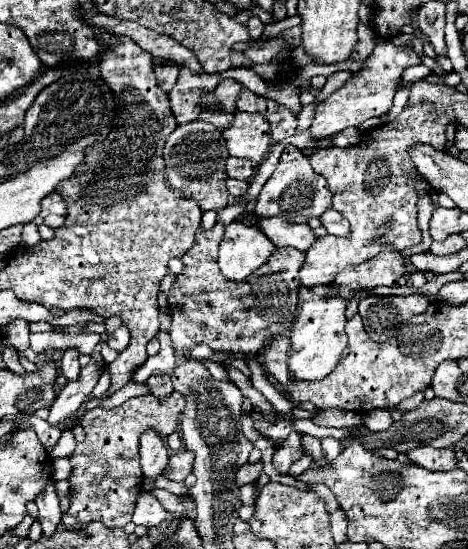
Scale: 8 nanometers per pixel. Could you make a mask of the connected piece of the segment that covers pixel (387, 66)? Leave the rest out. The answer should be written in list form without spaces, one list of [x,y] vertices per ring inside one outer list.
[[[381,41],[375,45],[369,59],[363,63],[363,69],[357,71],[341,89],[331,93],[323,103],[319,103],[315,119],[309,127],[311,135],[317,137],[331,137],[347,127],[359,127],[363,121],[371,117],[385,115],[393,105],[393,95],[401,83],[401,75],[407,67],[419,65],[421,57],[411,47],[395,47],[389,41]]]

